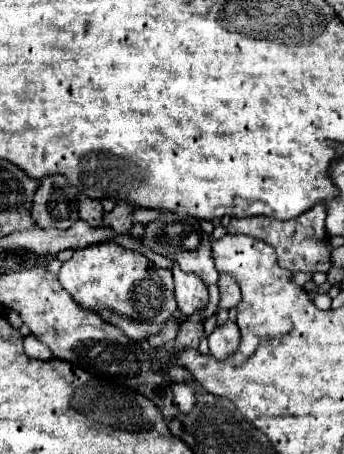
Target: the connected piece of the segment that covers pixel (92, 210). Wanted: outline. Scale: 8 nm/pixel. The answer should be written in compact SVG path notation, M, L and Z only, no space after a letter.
M85 198L79 202L79 218L85 220L87 224L93 224L93 226L99 226L101 220L103 220L103 206L99 200L91 200L91 198Z

